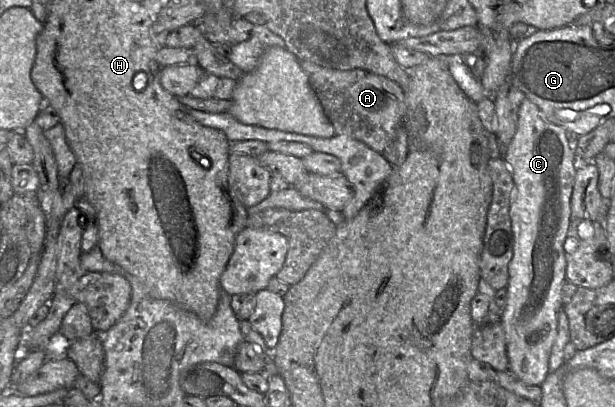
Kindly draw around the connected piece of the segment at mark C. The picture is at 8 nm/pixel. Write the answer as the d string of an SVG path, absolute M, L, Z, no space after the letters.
M525 98L518 111L517 129L505 147L504 160L510 167L514 190L510 204L510 220L514 237L513 256L508 266L506 303L499 323L504 329L508 371L524 383L541 386L549 371L549 358L557 337L558 312L562 308L562 287L566 282L564 243L571 222L571 196L577 164L580 160L570 143L570 134L550 122L538 106Z

